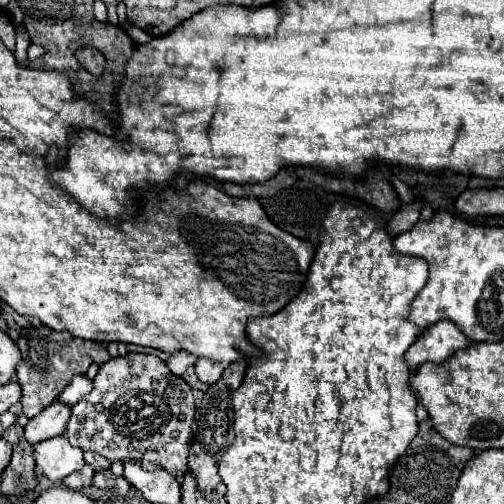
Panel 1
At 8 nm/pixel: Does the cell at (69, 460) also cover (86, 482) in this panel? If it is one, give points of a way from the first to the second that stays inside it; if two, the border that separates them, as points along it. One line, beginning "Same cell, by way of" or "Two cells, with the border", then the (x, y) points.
Two cells, with the border (59, 483), (62, 480), (64, 480), (66, 476), (70, 476), (70, 474), (77, 472), (79, 469), (82, 469), (87, 463)

